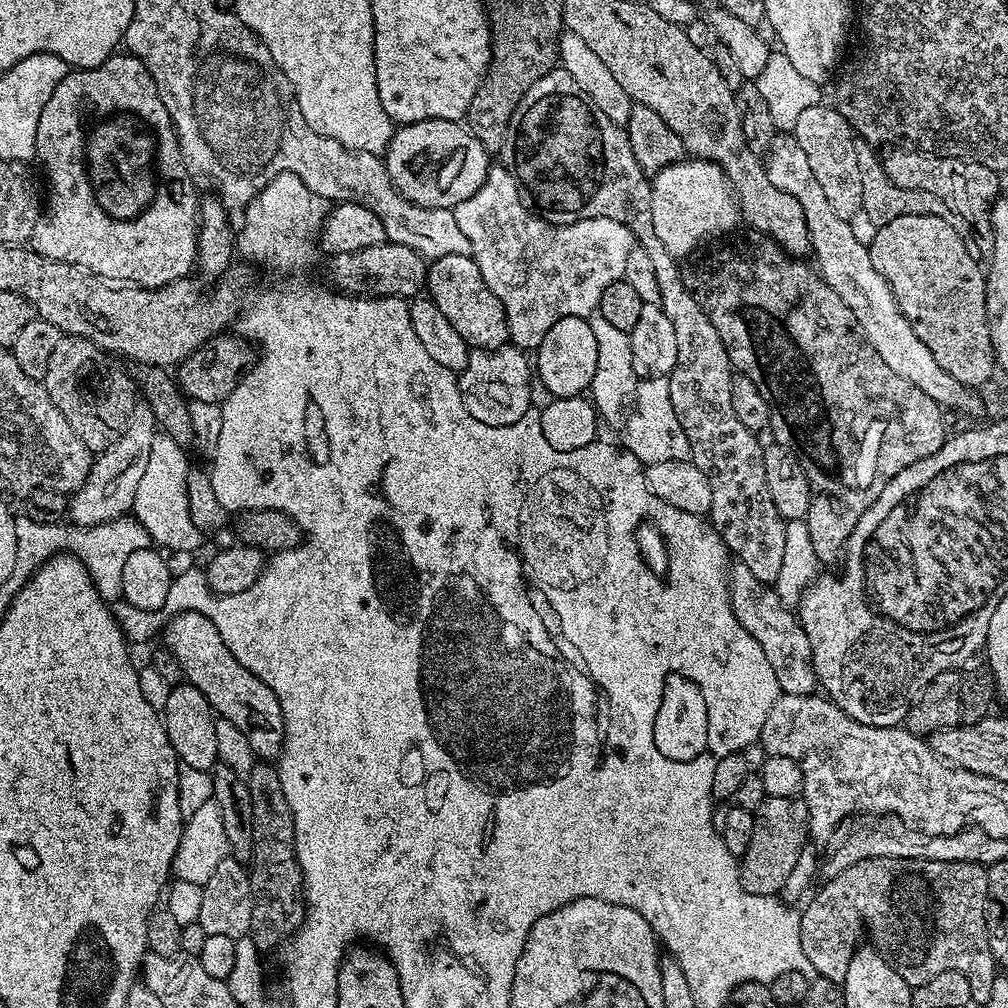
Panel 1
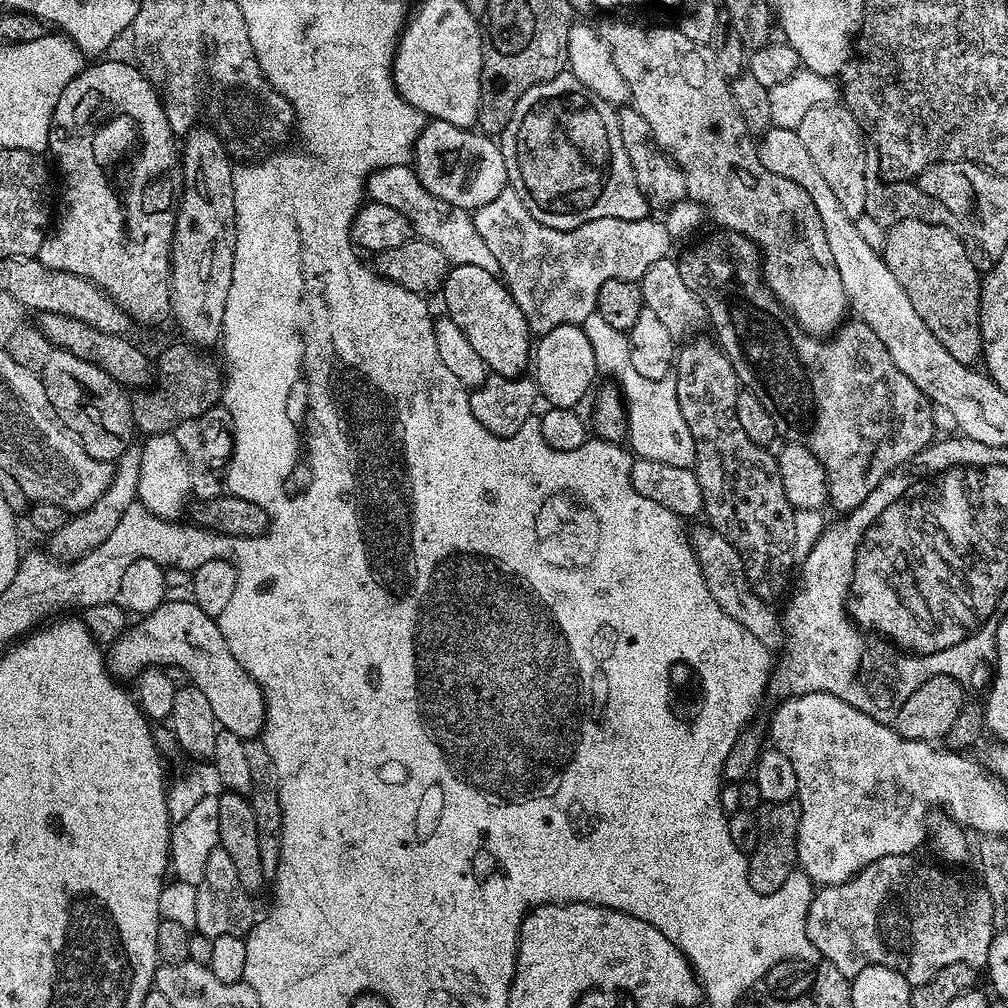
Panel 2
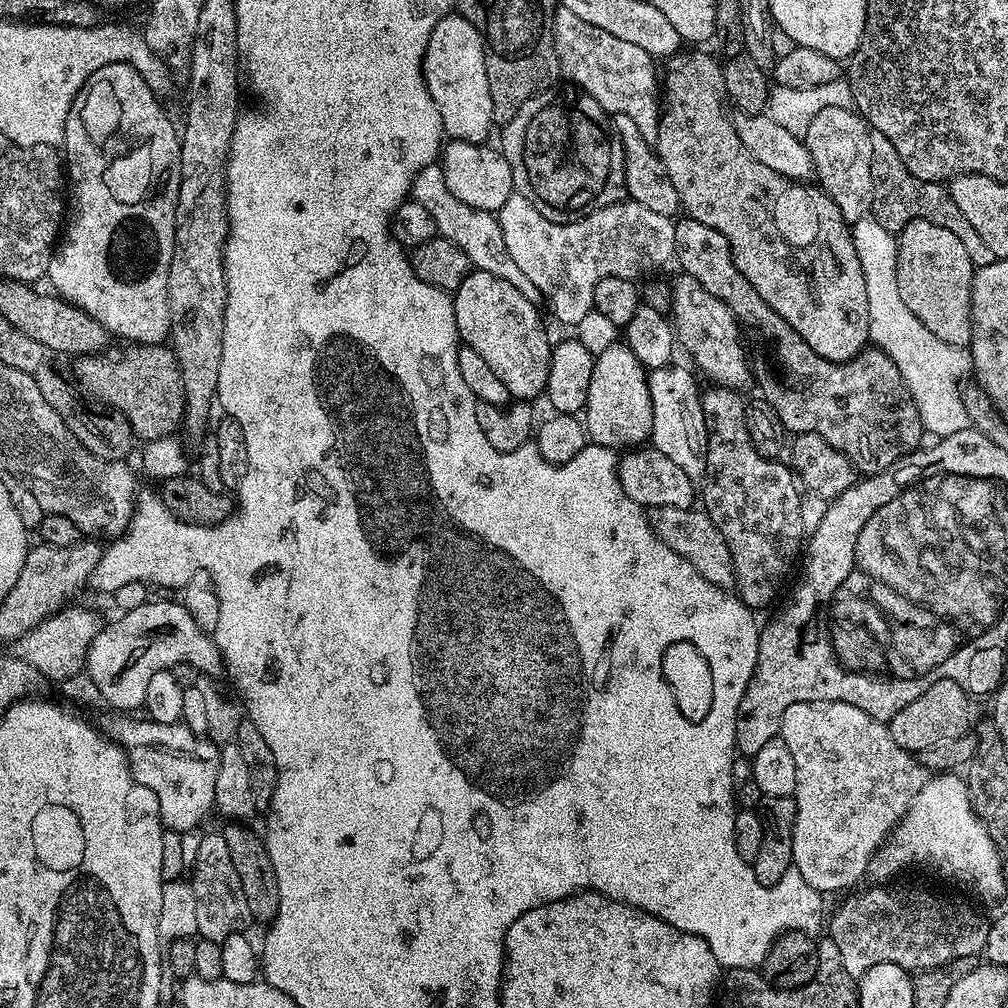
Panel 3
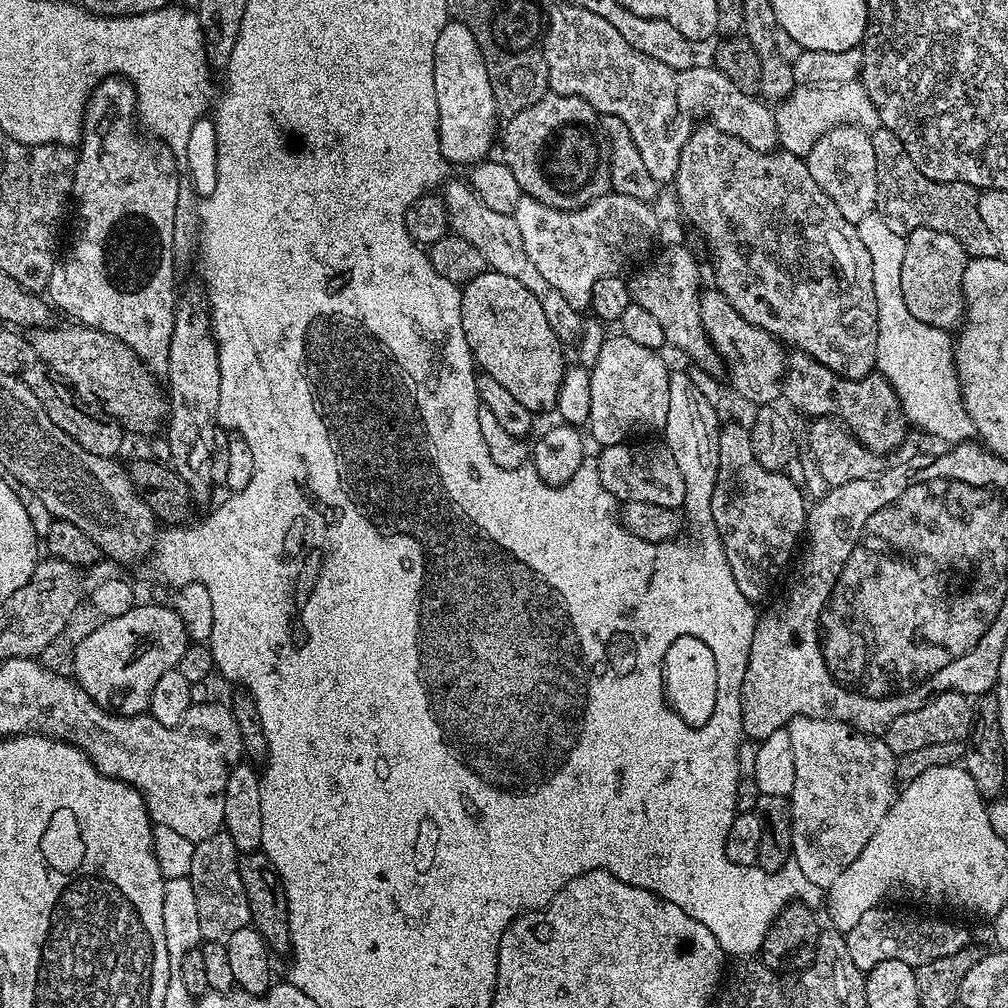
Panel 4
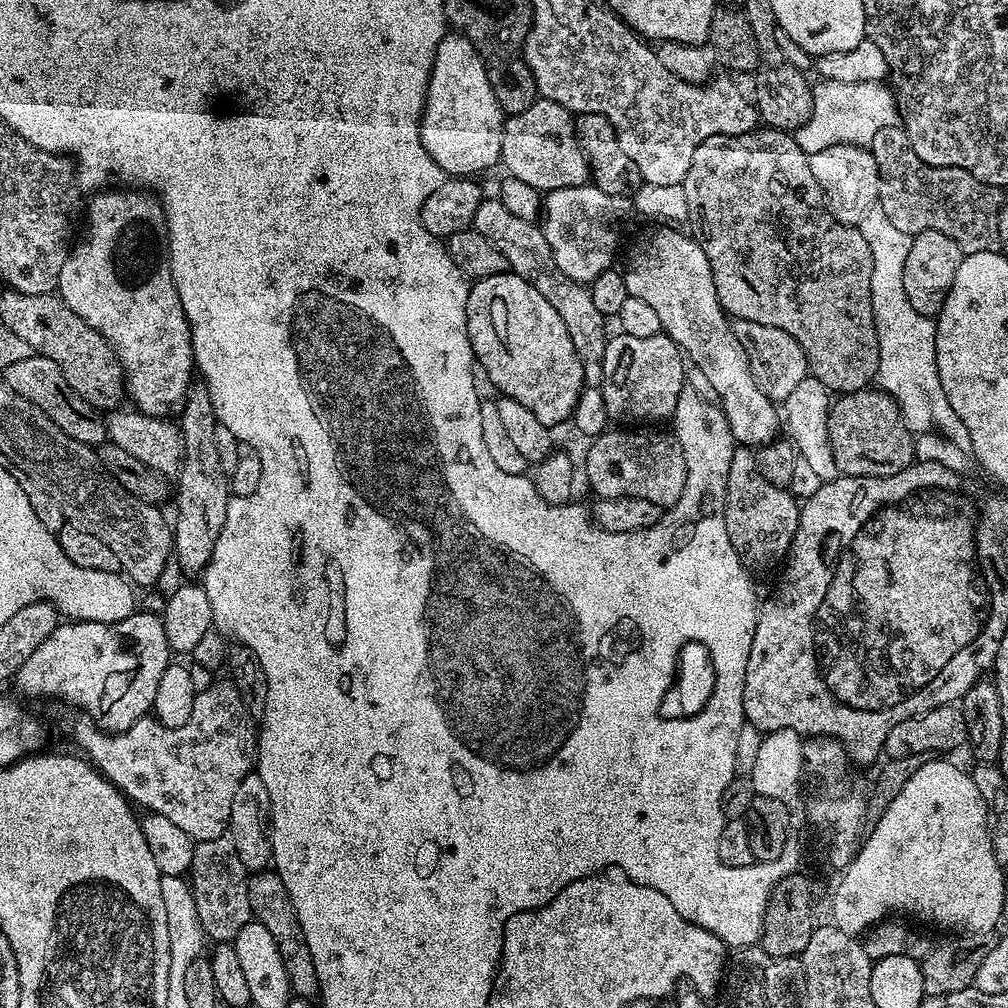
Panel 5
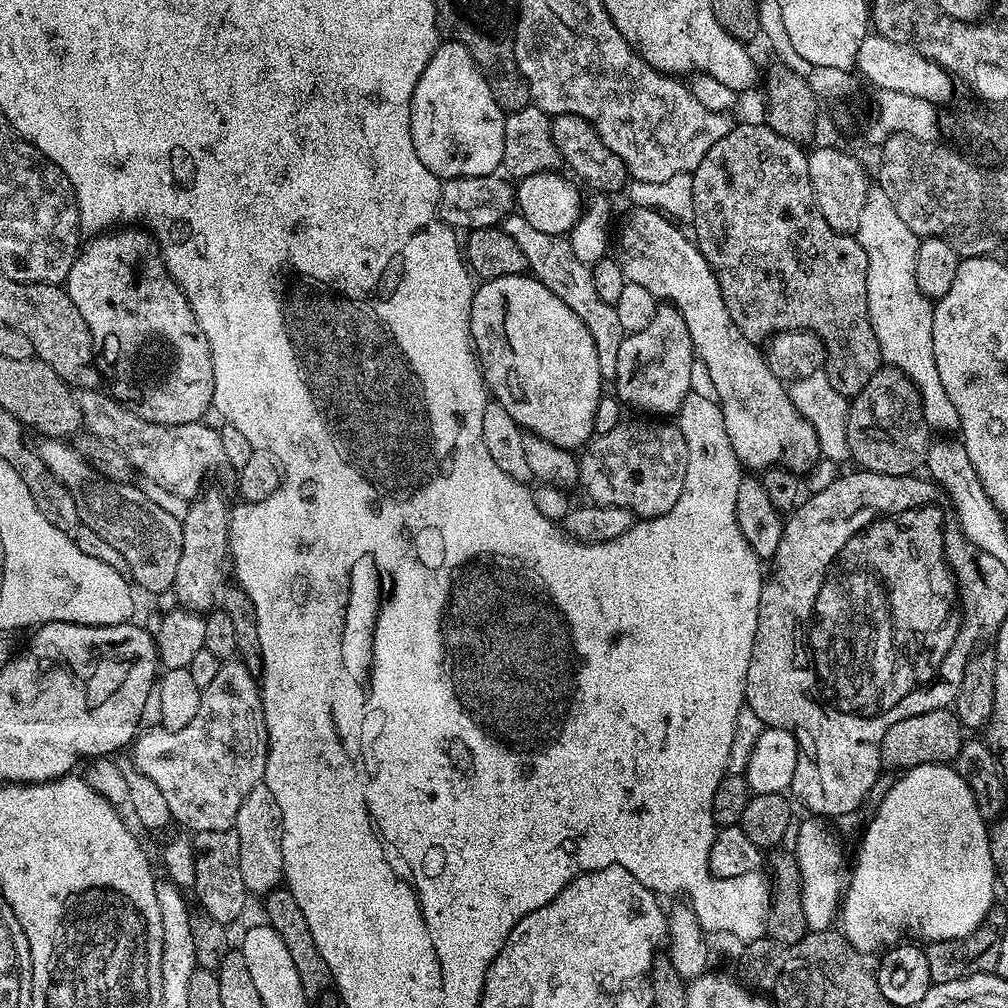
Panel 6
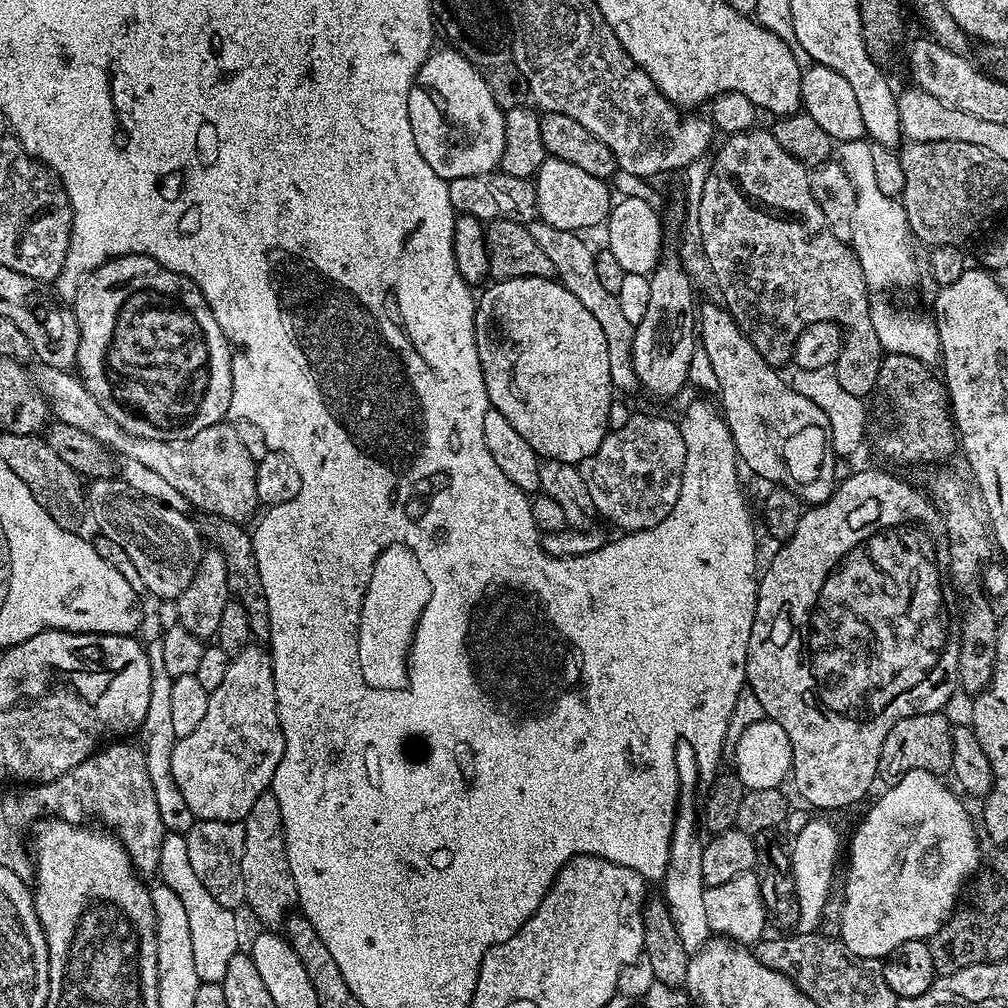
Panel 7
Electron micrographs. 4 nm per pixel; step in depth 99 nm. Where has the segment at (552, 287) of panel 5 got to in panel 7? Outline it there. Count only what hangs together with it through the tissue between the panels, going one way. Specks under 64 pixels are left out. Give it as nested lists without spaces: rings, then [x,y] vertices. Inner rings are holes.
[[[539,218],[527,227],[534,242],[538,242],[546,258],[550,258],[556,271],[555,279],[564,284],[566,290],[570,290],[570,294],[574,294],[574,298],[578,298],[578,302],[582,302],[582,306],[586,306],[586,310],[594,314],[594,318],[598,318],[598,326],[602,326],[602,334],[606,334],[606,350],[610,350],[610,378],[613,389],[617,393],[637,390],[638,383],[632,361],[635,327],[623,316],[622,306],[618,306],[618,298],[610,294],[610,290],[604,289],[602,282],[598,282],[598,270],[594,270],[596,258],[593,249],[588,249],[579,240],[581,237],[577,233],[558,230]]]

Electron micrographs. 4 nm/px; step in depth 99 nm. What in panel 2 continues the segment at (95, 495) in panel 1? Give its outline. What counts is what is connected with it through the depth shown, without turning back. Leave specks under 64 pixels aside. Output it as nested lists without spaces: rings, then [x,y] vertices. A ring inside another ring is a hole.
[[[133,446],[125,450],[119,460],[115,461],[112,485],[105,490],[102,498],[98,498],[98,502],[94,502],[94,506],[90,506],[85,512],[69,515],[66,526],[62,526],[62,530],[47,537],[46,551],[48,555],[57,557],[64,562],[71,562],[79,560],[90,550],[102,546],[102,542],[106,542],[106,538],[110,538],[114,526],[118,526],[122,514],[126,514],[126,510],[130,510],[130,506],[137,503],[138,470],[142,470],[142,454],[139,447]]]

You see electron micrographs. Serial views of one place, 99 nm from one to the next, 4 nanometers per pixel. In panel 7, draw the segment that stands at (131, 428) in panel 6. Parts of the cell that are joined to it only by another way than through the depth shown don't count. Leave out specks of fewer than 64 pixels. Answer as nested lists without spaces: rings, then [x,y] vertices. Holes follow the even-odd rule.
[[[40,366],[37,369],[34,372],[34,383],[47,400],[51,415],[56,420],[66,422],[66,426],[75,426],[90,434],[90,438],[98,438],[98,442],[118,456],[120,454],[119,457],[124,460],[143,462],[150,470],[161,475],[163,480],[170,482],[178,494],[186,497],[193,509],[201,508],[201,513],[221,516],[236,524],[244,524],[257,515],[256,508],[261,507],[256,485],[257,461],[242,446],[235,423],[221,422],[206,426],[206,430],[198,430],[198,434],[183,438],[138,438],[122,430],[122,426],[118,426],[118,422],[114,422],[114,418],[110,418],[102,406],[98,406],[94,394],[86,390],[79,375],[63,368]]]

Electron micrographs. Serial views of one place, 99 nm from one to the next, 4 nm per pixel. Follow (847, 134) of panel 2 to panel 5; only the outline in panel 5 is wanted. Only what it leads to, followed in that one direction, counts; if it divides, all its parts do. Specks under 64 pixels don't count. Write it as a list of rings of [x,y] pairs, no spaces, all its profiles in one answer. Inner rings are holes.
[[[853,144],[826,146],[826,150],[818,150],[818,154],[808,157],[810,171],[814,174],[814,182],[824,195],[824,203],[832,217],[843,224],[859,225],[860,219],[877,207],[879,198],[879,176],[877,163],[868,148],[859,148]]]

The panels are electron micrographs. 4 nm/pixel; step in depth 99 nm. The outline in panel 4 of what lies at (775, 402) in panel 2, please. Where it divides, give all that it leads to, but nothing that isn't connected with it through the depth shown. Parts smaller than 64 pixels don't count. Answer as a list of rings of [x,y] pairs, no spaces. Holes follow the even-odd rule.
[[[793,351],[787,357],[782,396],[785,401],[788,399],[790,407],[805,412],[808,418],[831,418],[843,424],[864,448],[877,454],[894,451],[910,431],[898,394],[884,376],[873,374],[851,380],[834,374],[834,370],[822,366],[822,362],[804,352]]]

